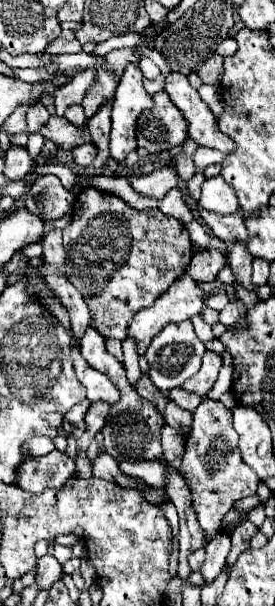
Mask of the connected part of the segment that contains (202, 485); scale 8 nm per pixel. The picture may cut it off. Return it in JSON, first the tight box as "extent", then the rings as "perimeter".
{"extent":[179,397,259,539],"perimeter":[[[203,397],[193,413],[193,427],[185,437],[185,453],[179,473],[191,491],[197,521],[201,529],[209,535],[209,539],[217,535],[219,521],[227,515],[227,511],[231,511],[231,507],[239,499],[255,495],[259,485],[259,477],[255,475],[255,471],[249,469],[249,465],[241,459],[238,439],[231,421],[231,409],[227,409],[221,401],[211,401]]]}

